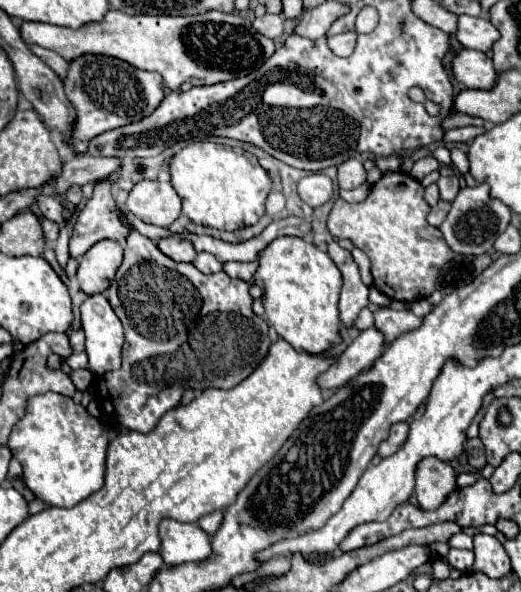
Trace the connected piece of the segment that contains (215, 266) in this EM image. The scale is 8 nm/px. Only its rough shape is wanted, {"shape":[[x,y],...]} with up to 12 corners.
{"shape":[[200,252],[194,266],[204,274],[222,270],[222,264],[208,252]]}

